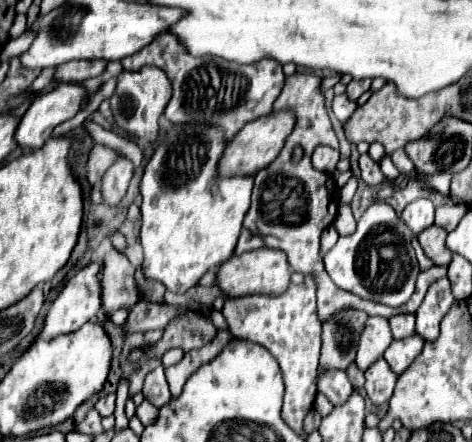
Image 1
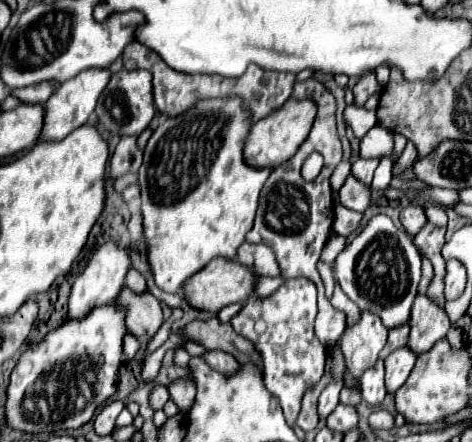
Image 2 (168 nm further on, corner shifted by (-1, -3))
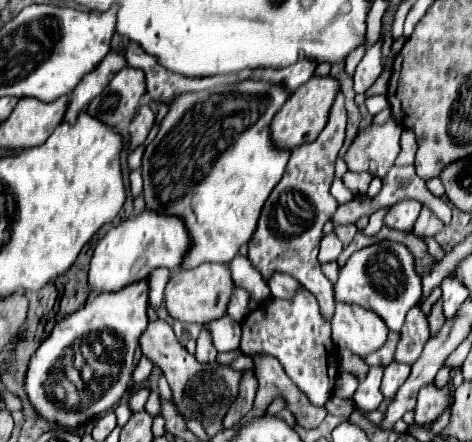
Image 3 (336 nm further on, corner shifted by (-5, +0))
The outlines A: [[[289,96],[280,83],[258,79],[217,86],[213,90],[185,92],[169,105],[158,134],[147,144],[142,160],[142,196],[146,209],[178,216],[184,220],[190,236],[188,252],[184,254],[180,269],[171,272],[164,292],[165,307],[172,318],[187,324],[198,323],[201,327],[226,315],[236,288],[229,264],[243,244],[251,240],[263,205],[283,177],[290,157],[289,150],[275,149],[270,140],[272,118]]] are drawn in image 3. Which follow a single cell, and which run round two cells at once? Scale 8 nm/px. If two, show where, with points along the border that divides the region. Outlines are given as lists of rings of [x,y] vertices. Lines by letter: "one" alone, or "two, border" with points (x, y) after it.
A: two, border (228, 264), (207, 261), (199, 263), (195, 267), (180, 269)

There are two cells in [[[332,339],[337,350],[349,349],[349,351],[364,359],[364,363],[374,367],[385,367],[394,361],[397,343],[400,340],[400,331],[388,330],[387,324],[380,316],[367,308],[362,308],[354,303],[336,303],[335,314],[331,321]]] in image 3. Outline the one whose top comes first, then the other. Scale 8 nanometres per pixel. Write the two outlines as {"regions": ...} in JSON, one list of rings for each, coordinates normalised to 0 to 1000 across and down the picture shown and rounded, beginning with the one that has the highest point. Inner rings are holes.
{"regions":[[[[714,683],[699,733],[714,792],[739,790],[765,812],[814,783],[826,751],[805,715],[750,686]]],[[[826,749],[822,751],[820,771],[816,771],[814,783],[782,801],[782,805],[771,810],[771,821],[780,828],[792,830],[803,826],[805,830],[816,830],[835,817],[837,794],[841,787],[841,776],[847,769],[847,749]]]]}

